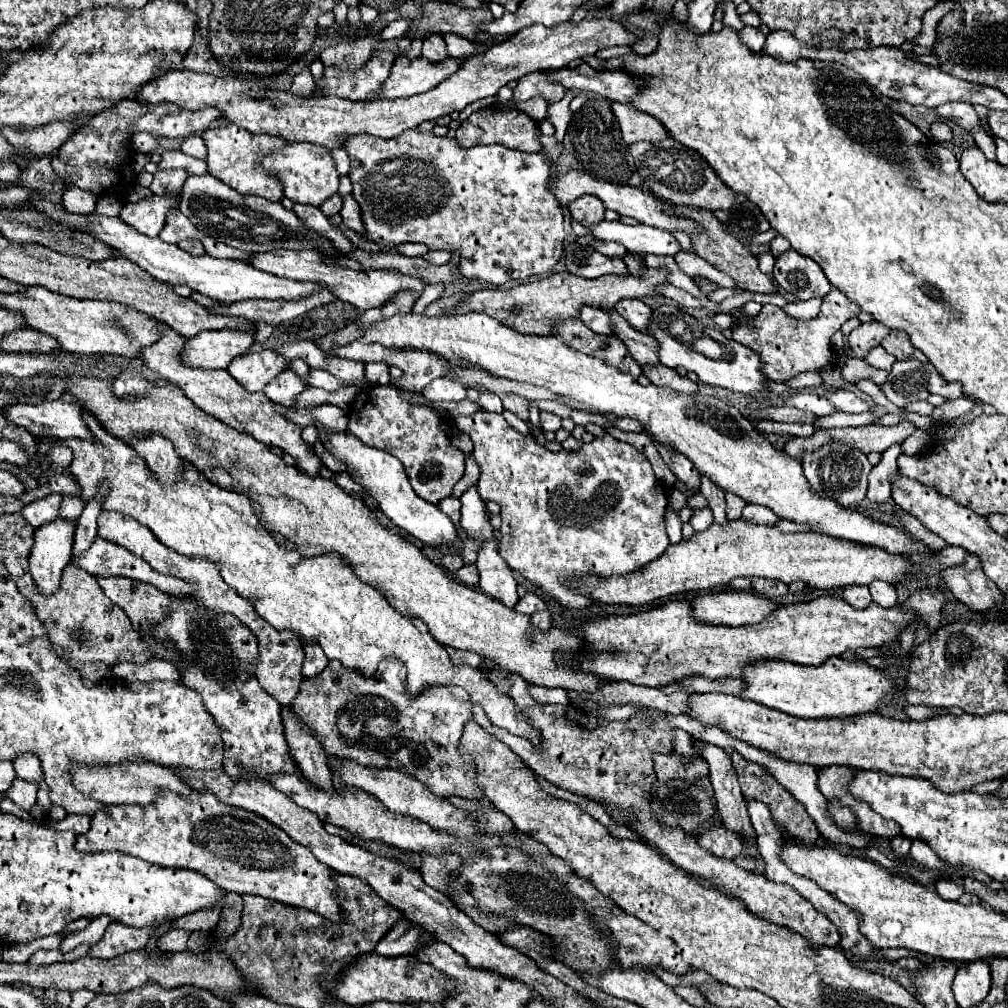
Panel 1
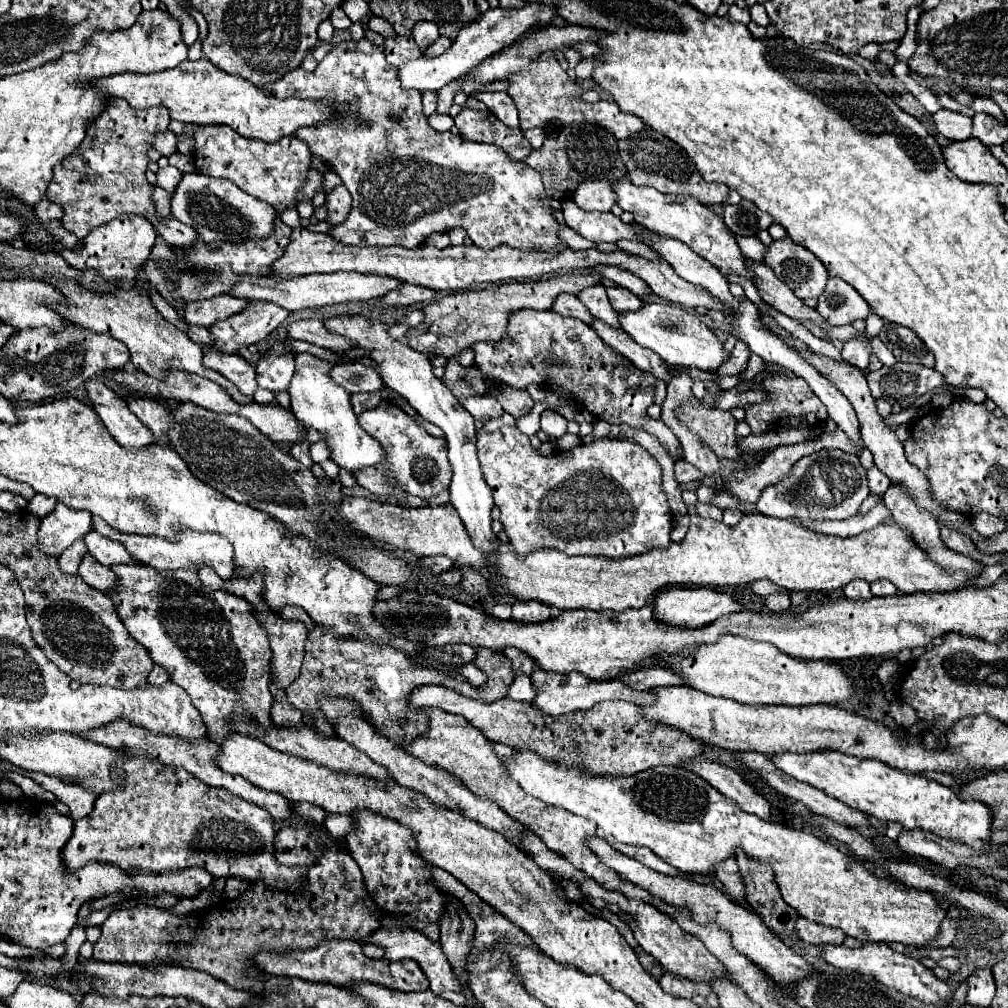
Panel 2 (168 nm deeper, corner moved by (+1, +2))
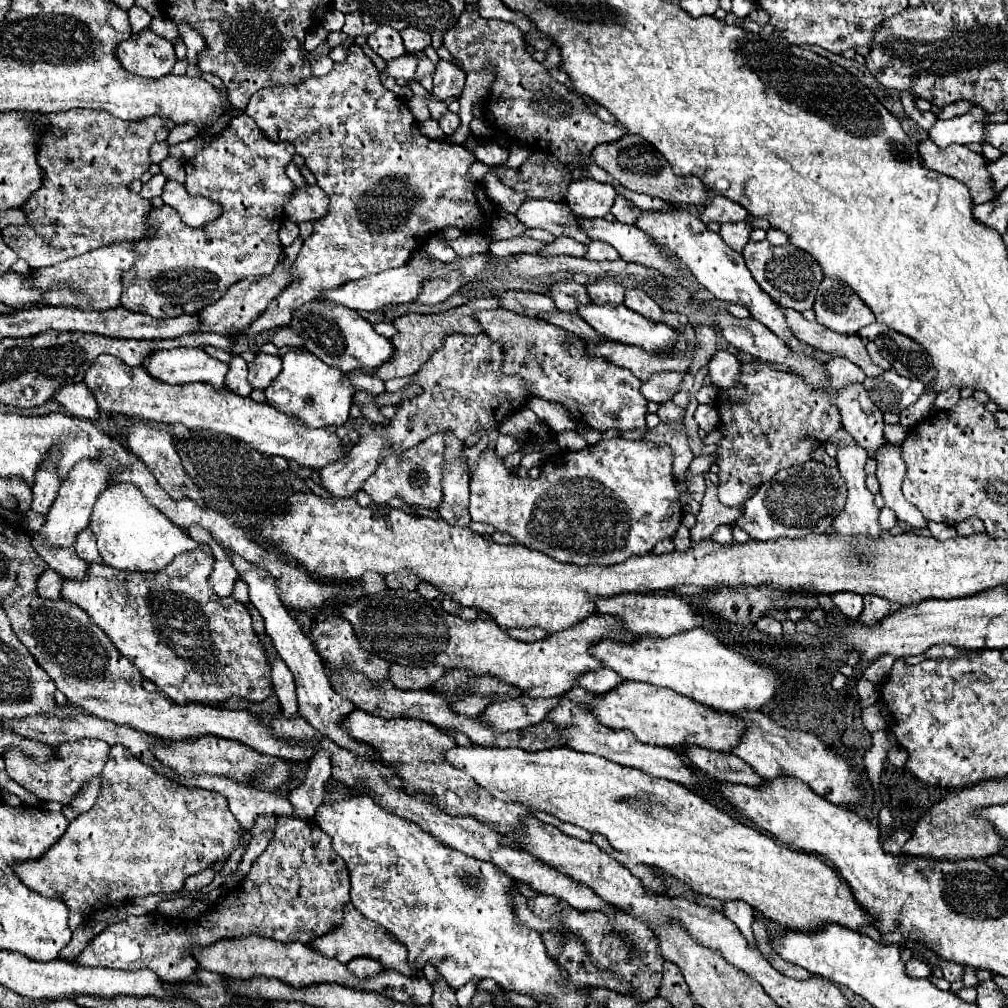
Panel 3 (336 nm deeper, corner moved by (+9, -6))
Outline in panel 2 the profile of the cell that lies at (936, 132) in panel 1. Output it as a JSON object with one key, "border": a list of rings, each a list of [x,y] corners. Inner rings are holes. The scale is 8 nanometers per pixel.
{"border":[[[938,110],[934,114],[934,124],[948,140],[966,140],[972,136],[972,118],[954,110]]]}

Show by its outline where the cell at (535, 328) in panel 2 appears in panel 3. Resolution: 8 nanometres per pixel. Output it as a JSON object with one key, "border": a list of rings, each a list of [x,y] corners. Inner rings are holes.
{"border":[[[504,308],[498,310],[482,310],[478,314],[474,314],[474,318],[482,324],[484,332],[502,346],[504,358],[502,358],[502,372],[506,376],[520,376],[526,384],[532,396],[540,396],[548,402],[556,402],[560,406],[564,406],[570,416],[574,420],[578,420],[580,424],[586,424],[598,432],[606,432],[606,430],[640,430],[646,428],[646,412],[648,412],[648,400],[642,396],[640,386],[642,380],[638,380],[636,376],[632,376],[630,370],[626,368],[618,368],[614,364],[610,364],[606,358],[598,358],[592,356],[588,352],[588,348],[584,346],[582,340],[574,338],[572,334],[564,332],[562,328],[542,320],[542,318],[530,318],[530,316],[522,316]]]}

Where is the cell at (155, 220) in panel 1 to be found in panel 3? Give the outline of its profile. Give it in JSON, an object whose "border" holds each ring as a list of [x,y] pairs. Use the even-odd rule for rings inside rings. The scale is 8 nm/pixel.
{"border":[[[124,240],[124,242],[114,242],[108,246],[102,246],[98,250],[90,250],[82,256],[64,260],[62,264],[32,270],[32,280],[36,288],[46,290],[46,296],[42,304],[48,306],[76,306],[82,310],[108,310],[116,308],[120,304],[120,294],[122,294],[122,274],[134,266],[136,252],[134,252],[134,242]],[[62,282],[64,286],[56,290],[54,286]]]}

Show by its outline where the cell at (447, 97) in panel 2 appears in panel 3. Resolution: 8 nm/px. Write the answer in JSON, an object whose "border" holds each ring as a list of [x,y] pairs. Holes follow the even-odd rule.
{"border":[[[440,60],[434,72],[434,88],[432,88],[432,96],[440,102],[448,100],[448,98],[458,98],[462,88],[464,88],[464,78],[466,72],[462,72],[458,66],[454,66],[452,62]]]}

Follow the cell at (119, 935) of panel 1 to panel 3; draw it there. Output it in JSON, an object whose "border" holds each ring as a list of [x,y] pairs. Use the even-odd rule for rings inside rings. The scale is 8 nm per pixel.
{"border":[[[280,816],[274,838],[270,840],[268,848],[254,860],[252,870],[244,878],[244,882],[230,888],[226,896],[220,898],[214,906],[210,906],[208,912],[204,912],[200,918],[196,920],[174,918],[174,916],[170,918],[158,912],[144,914],[144,916],[128,916],[122,922],[106,926],[96,938],[92,938],[86,944],[86,948],[76,956],[74,962],[82,966],[102,966],[102,968],[118,968],[118,970],[150,968],[166,984],[194,982],[198,980],[198,962],[192,952],[196,946],[210,946],[218,940],[232,940],[232,938],[246,938],[246,936],[270,938],[282,944],[288,944],[288,942],[310,944],[312,940],[340,926],[344,918],[344,904],[348,902],[350,902],[350,878],[346,872],[344,860],[334,852],[330,844],[330,836],[326,836],[326,832],[322,832],[314,822]]]}

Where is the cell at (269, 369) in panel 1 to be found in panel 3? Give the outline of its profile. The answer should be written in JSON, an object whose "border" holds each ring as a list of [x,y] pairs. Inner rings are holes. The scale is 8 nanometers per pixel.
{"border":[[[172,348],[172,350],[158,350],[154,352],[146,364],[146,372],[162,382],[168,384],[186,384],[186,382],[206,382],[212,384],[214,388],[226,390],[226,372],[228,366],[212,356],[208,356],[202,348]]]}

